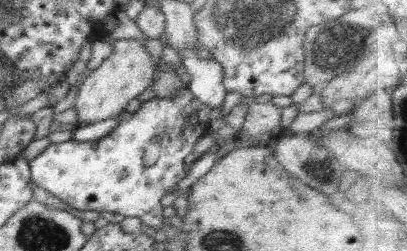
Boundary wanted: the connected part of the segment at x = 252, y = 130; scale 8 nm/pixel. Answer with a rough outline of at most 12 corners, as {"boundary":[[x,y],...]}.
{"boundary":[[271,100],[249,105],[244,130],[256,144],[280,132]]}

